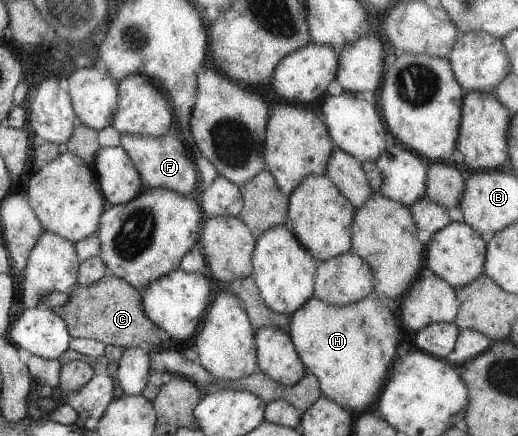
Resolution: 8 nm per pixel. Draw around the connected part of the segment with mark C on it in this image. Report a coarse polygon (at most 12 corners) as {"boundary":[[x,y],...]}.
{"boundary":[[111,274],[53,310],[75,339],[157,349],[142,294]]}

